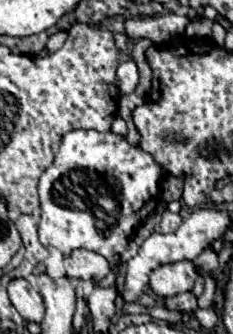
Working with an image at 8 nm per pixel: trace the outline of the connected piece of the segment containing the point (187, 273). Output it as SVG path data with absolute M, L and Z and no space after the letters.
M182 260L174 264L164 264L150 274L150 288L156 296L170 298L182 292L190 292L194 280L198 278L198 270L194 262Z

